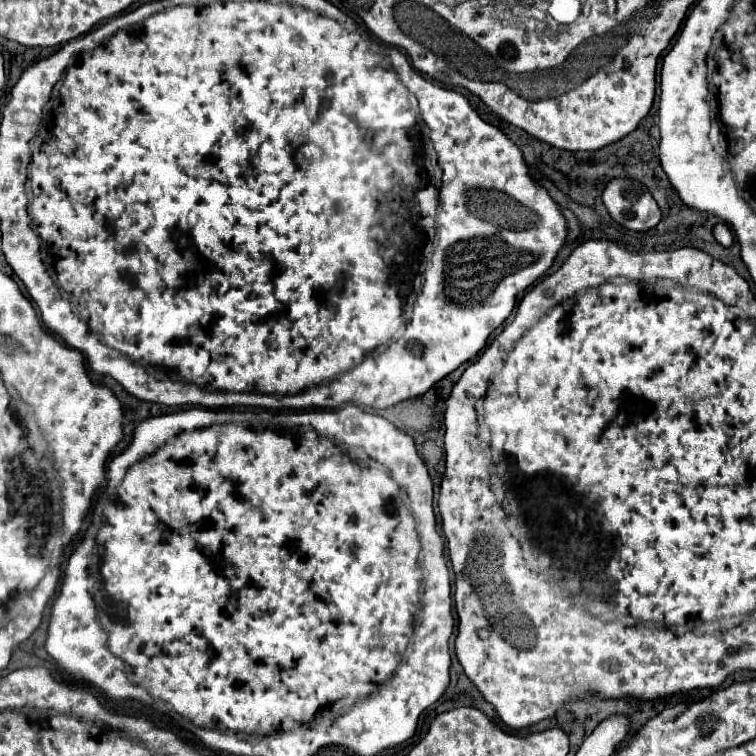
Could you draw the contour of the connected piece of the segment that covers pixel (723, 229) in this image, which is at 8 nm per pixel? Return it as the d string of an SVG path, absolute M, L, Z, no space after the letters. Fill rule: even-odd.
M716 224L714 226L714 238L722 244L722 246L732 246L734 244L734 234L726 224Z

